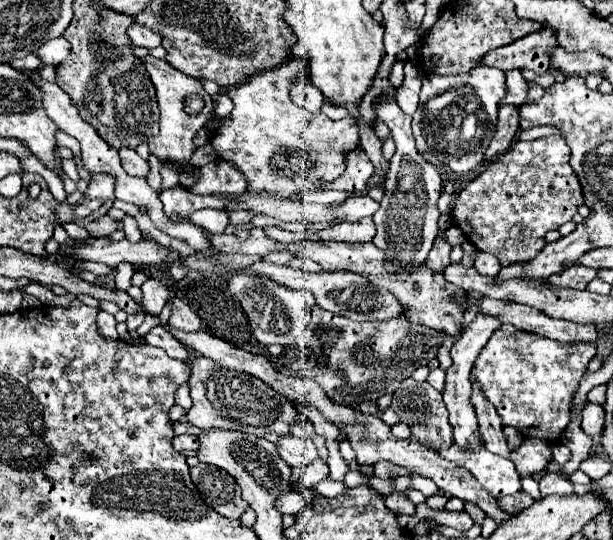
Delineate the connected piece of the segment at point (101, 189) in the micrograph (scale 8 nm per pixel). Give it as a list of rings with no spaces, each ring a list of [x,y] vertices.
[[[91,174],[91,184],[89,184],[87,194],[83,196],[83,202],[85,202],[85,200],[101,200],[103,206],[101,206],[99,210],[91,212],[91,214],[89,214],[89,220],[95,220],[95,218],[107,214],[107,210],[111,208],[113,200],[115,200],[115,196],[113,196],[113,186],[115,186],[115,184],[113,184],[111,176],[103,176],[103,174],[95,176],[95,174]]]

